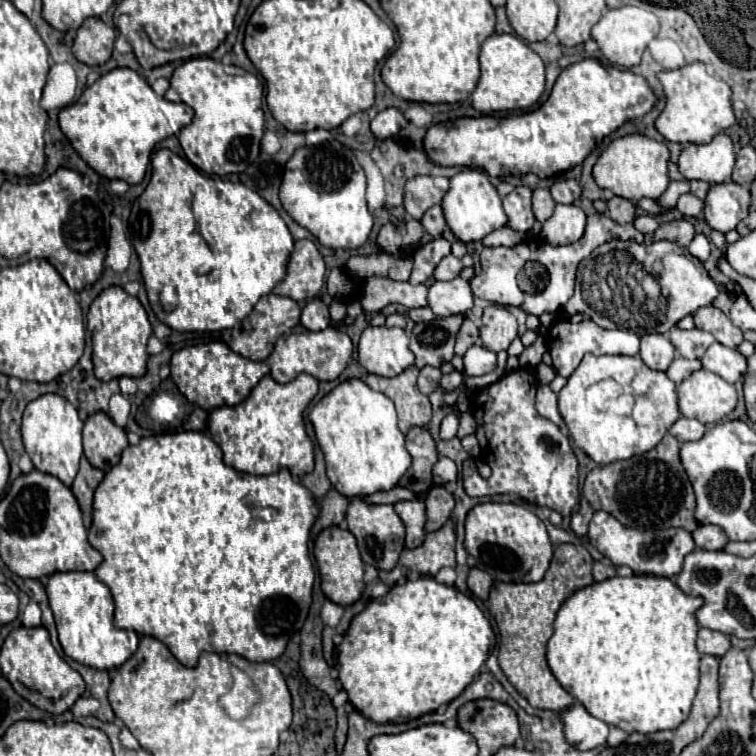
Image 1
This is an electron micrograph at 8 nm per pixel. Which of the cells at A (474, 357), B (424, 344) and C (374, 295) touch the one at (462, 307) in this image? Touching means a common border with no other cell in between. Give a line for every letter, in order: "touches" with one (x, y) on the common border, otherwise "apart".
A: apart
B: touches (451, 314)
C: touches (427, 295)

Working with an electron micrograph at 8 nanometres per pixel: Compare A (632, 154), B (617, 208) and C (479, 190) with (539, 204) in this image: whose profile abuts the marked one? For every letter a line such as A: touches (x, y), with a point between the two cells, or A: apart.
A: apart
B: apart
C: apart

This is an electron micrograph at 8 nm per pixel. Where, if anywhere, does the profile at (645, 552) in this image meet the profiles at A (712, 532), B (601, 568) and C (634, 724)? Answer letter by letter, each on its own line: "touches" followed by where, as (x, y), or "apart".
A: touches (693, 539)
B: touches (611, 563)
C: touches (656, 575)

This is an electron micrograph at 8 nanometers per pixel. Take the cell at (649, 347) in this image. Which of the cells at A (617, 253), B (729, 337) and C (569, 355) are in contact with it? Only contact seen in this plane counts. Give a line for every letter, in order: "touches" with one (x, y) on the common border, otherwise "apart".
A: touches (653, 332)
B: apart
C: touches (639, 344)

